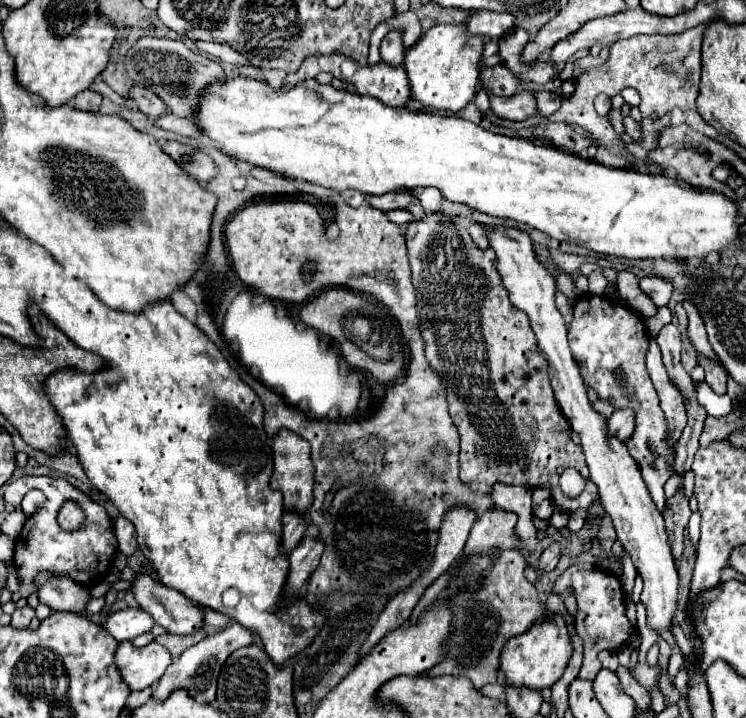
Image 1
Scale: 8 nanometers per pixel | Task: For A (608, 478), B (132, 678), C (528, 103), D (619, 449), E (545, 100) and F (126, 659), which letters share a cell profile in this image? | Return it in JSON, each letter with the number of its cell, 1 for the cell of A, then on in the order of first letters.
{"A":1,"B":2,"C":3,"D":1,"E":4,"F":2}

